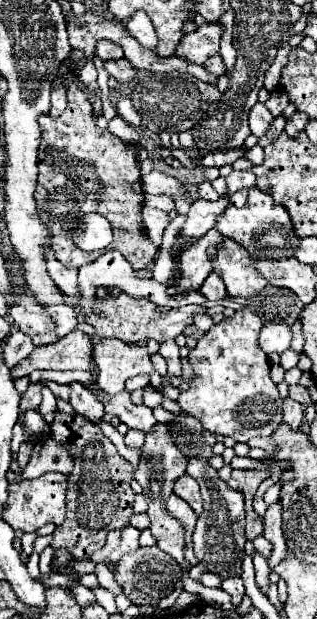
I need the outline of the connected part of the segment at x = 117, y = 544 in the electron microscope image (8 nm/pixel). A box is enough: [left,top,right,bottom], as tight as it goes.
[89,527,139,569]

